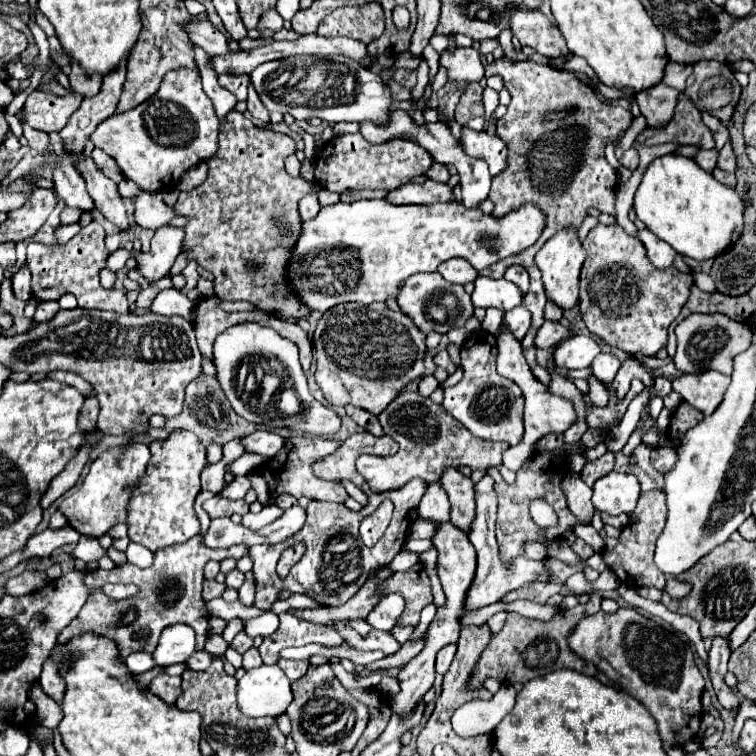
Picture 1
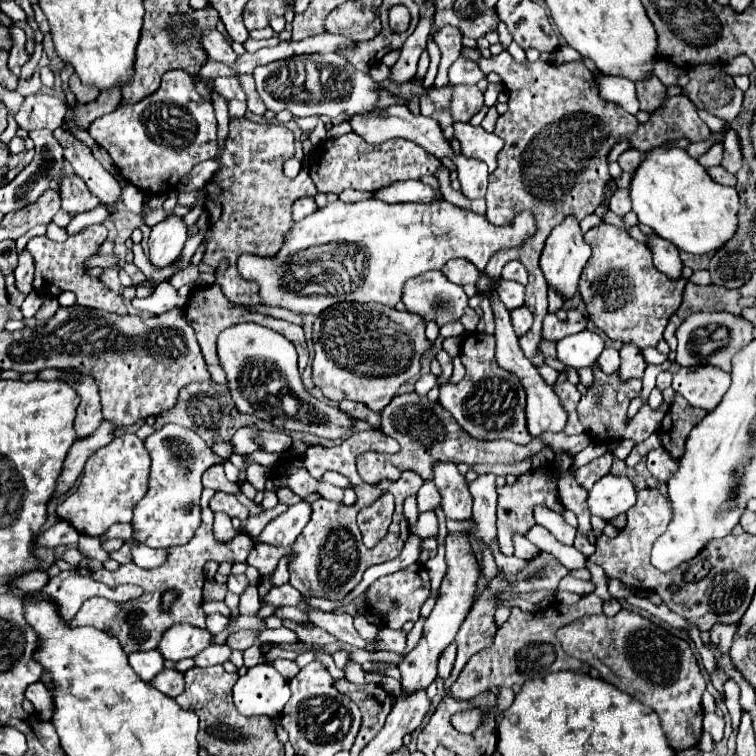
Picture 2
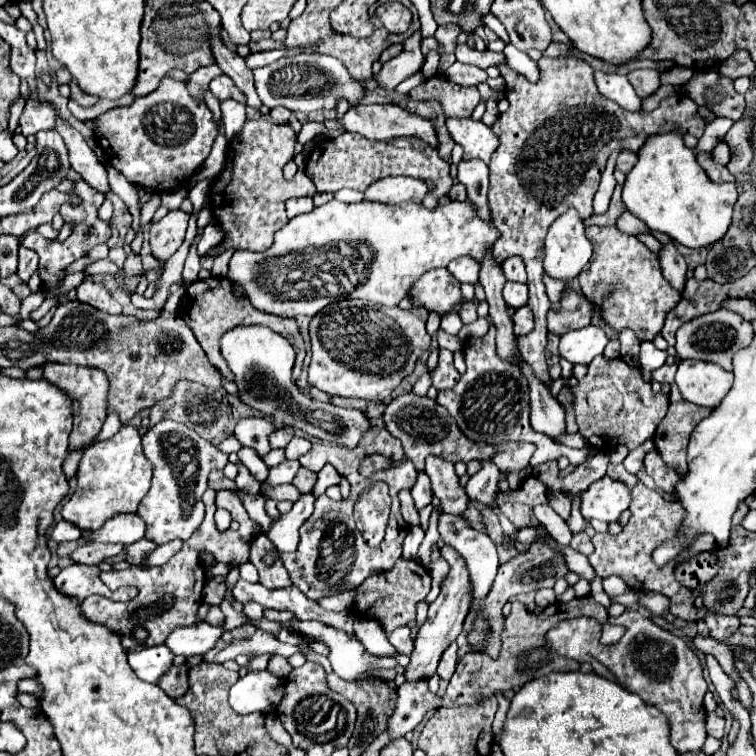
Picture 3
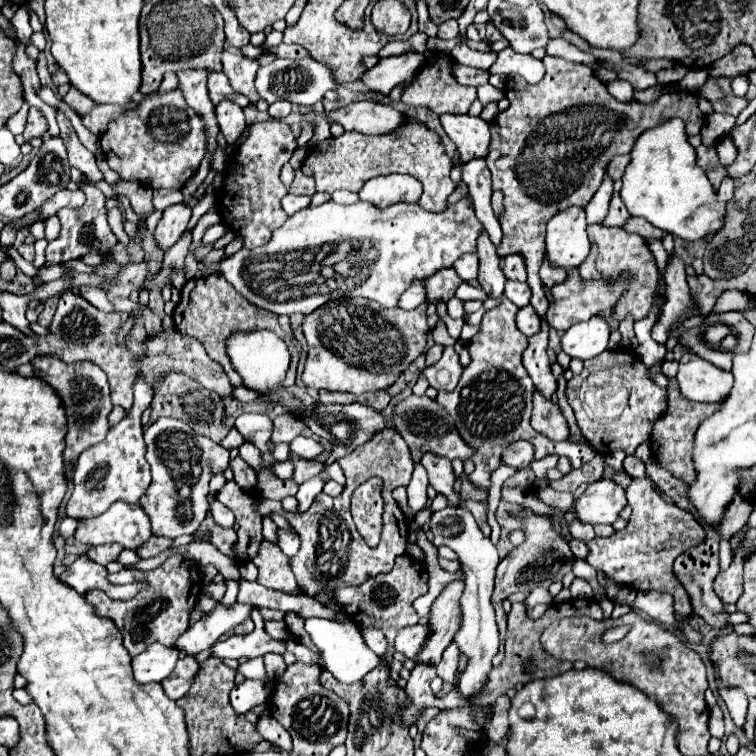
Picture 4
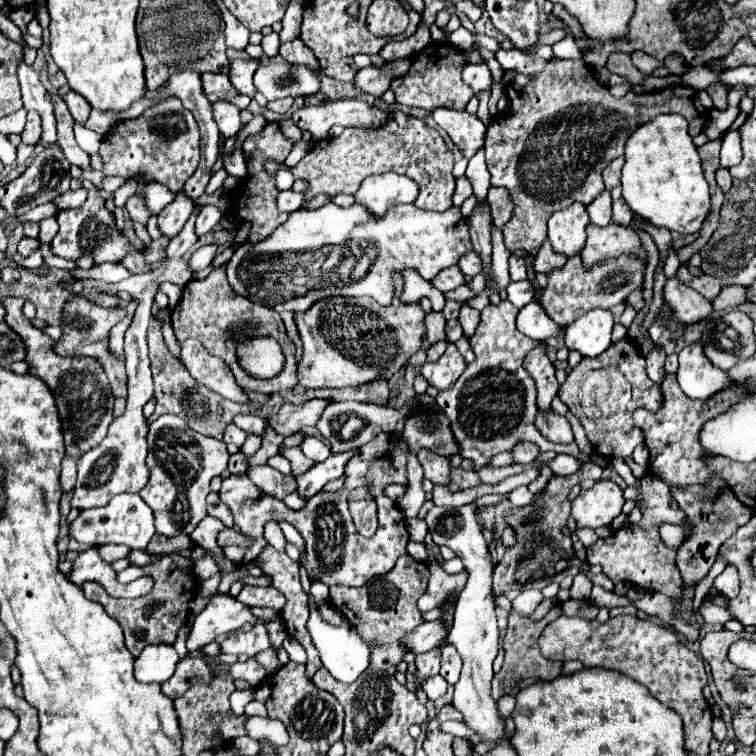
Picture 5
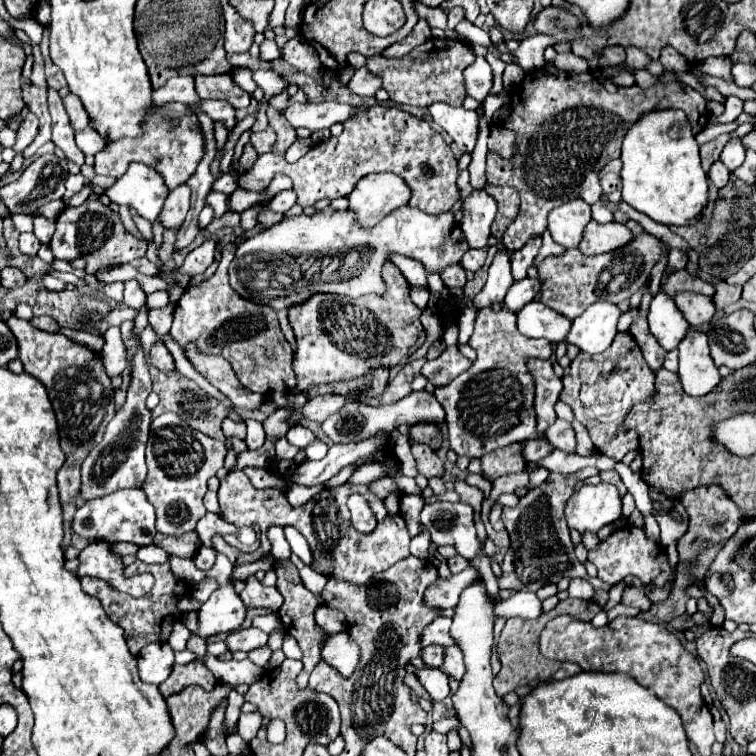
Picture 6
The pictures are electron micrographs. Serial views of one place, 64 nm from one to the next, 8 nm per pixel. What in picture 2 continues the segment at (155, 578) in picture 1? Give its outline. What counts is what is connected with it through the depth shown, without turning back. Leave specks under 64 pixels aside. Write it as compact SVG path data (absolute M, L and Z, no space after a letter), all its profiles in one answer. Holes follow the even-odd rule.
M204 488L200 496L200 510L202 510L202 526L194 534L194 538L184 546L170 546L168 558L162 566L144 570L136 564L124 564L116 572L98 570L92 572L92 578L104 584L138 584L142 586L144 594L136 600L128 602L110 602L106 598L90 598L82 604L80 612L74 616L72 626L94 626L98 630L108 632L110 636L116 636L124 648L126 654L136 650L154 650L160 642L160 636L166 628L178 622L188 622L196 628L206 628L206 614L202 610L202 586L204 586L204 564L208 560L226 558L230 562L246 562L248 552L252 550L252 540L246 534L236 536L236 540L228 544L216 542L212 536L212 518L214 512L208 508L208 500L215 491Z

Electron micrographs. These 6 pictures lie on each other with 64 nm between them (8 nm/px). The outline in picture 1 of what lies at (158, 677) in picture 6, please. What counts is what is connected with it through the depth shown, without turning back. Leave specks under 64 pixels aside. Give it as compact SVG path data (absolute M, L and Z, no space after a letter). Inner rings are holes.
M134 652L132 656L128 656L126 658L126 666L130 668L130 672L136 672L136 674L142 674L142 672L154 668L152 656L146 654L146 652Z

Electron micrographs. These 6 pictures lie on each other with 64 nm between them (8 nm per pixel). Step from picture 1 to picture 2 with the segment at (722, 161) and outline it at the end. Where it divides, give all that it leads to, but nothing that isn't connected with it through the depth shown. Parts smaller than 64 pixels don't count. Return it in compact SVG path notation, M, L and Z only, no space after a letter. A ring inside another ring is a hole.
M728 130L726 140L724 140L724 158L720 162L720 166L732 174L736 174L742 166L742 152L740 152L740 144L738 144L738 136L734 130Z

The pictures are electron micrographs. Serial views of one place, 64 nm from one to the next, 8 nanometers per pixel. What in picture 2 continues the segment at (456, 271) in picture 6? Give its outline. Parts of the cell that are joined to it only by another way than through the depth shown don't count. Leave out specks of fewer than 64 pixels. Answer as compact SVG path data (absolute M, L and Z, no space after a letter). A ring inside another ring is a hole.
M440 270L408 280L402 290L402 302L408 312L418 314L424 322L434 320L438 326L460 320L468 308L468 296L462 286L452 284Z

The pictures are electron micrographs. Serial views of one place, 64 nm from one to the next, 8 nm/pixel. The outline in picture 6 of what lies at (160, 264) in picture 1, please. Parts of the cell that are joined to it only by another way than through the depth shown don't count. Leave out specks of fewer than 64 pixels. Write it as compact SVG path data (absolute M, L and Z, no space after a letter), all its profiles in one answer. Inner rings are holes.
M186 184L170 190L168 200L164 202L164 208L160 212L160 224L164 228L178 230L190 210L190 188Z

